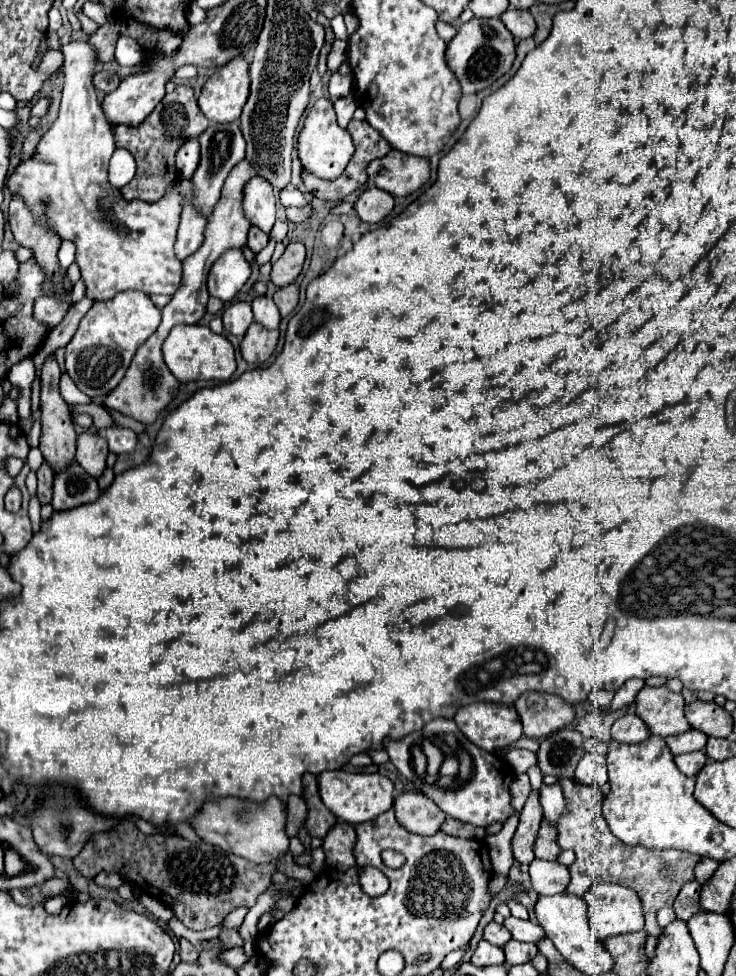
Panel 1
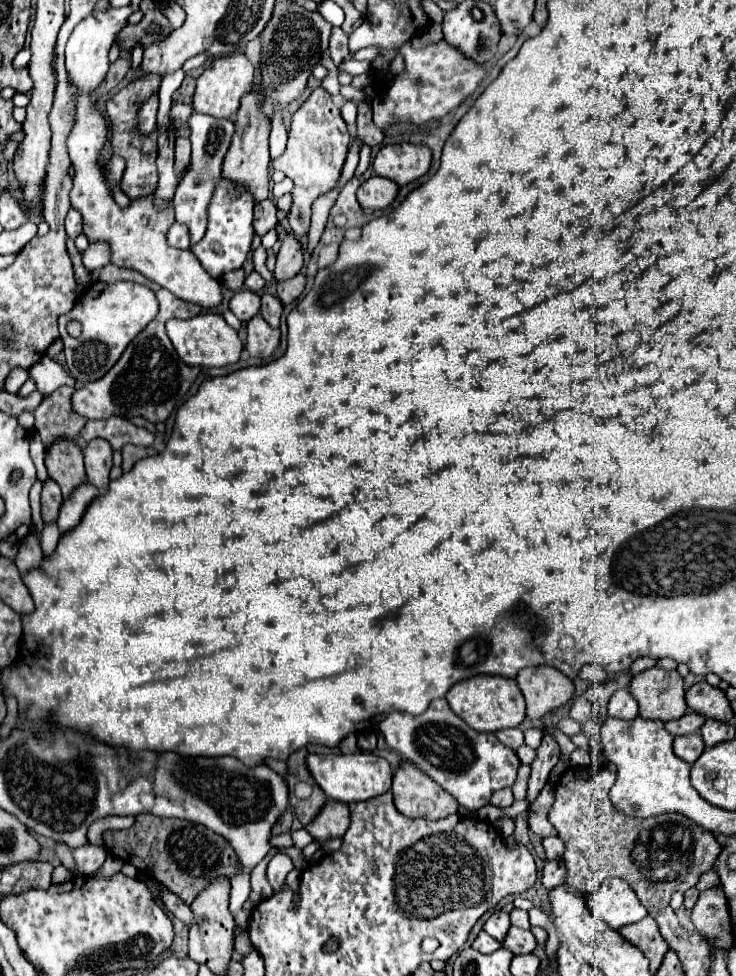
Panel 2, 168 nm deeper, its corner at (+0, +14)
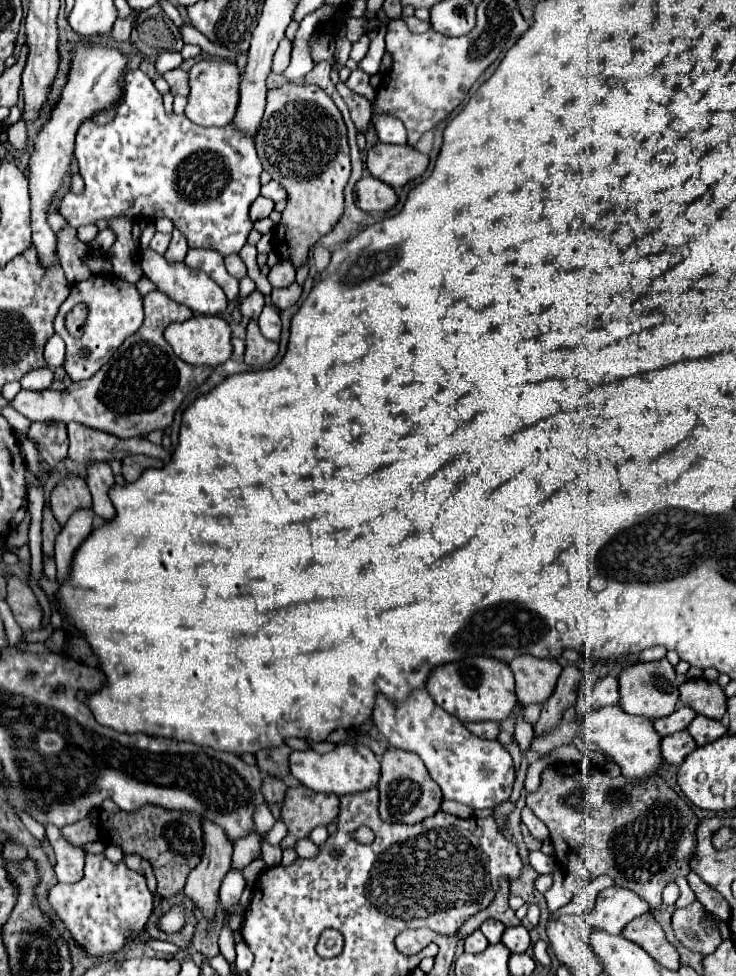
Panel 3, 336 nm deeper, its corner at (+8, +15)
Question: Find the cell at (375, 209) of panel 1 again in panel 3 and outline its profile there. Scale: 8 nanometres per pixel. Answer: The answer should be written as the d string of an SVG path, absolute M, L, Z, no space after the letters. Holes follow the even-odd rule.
M364 175L356 183L356 205L366 213L388 211L396 205L396 201L398 201L396 191L386 183L380 183L372 175Z

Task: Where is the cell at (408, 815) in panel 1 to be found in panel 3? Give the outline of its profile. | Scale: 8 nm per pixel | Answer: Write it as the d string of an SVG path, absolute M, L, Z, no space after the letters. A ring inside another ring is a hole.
M390 747L382 757L380 789L380 817L390 823L420 823L440 811L442 791L428 775L422 759L410 751Z

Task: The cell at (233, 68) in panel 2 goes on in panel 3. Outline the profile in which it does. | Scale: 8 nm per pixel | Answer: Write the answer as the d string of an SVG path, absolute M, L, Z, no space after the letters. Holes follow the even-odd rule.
M226 59L198 61L190 69L190 95L188 95L188 105L184 113L188 115L190 121L202 127L230 125L238 105L238 83L240 83L240 69L236 63L230 63Z

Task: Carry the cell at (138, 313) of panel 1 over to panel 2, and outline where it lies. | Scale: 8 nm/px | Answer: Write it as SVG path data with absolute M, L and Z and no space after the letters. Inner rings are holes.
M92 282L86 286L82 298L76 302L76 306L58 318L60 338L64 340L64 354L66 354L66 366L72 378L76 382L86 384L102 378L122 356L126 346L148 326L148 322L154 320L158 314L158 300L154 292L148 286L136 284L136 282ZM68 320L80 320L82 322L82 336L72 338L66 332Z

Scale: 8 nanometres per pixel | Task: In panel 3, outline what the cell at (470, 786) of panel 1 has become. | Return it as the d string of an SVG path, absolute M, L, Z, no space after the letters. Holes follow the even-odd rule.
M416 689L404 703L390 703L384 697L380 697L376 701L372 721L392 747L420 755L430 777L440 785L444 799L464 803L472 809L486 809L486 807L492 809L494 805L498 805L510 797L512 785L514 785L514 761L512 761L510 753L498 741L486 741L486 739L480 739L474 733L470 733L464 723L456 721L456 717L452 717L450 713L440 709L440 705L436 705L432 701L432 697L426 689Z

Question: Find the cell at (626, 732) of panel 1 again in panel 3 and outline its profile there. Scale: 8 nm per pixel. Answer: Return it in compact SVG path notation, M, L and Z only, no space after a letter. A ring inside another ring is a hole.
M604 677L594 685L592 691L592 709L600 709L606 705L618 705L620 693L618 693L618 679Z

